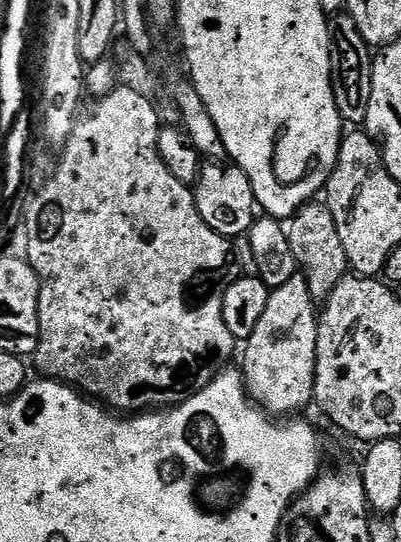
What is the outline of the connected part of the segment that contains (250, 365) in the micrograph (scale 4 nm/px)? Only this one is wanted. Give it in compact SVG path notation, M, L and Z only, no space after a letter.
M296 275L293 279L289 279L289 283L281 283L281 287L271 290L269 295L269 303L265 303L265 311L261 315L261 320L257 323L251 338L245 342L247 349L243 353L243 365L241 364L241 372L243 374L243 383L247 387L247 396L259 406L260 409L272 414L291 413L287 415L299 415L303 408L308 404L312 404L315 396L315 352L317 351L317 335L319 334L319 318L317 316L317 303L309 295L309 287L307 280L302 275Z

